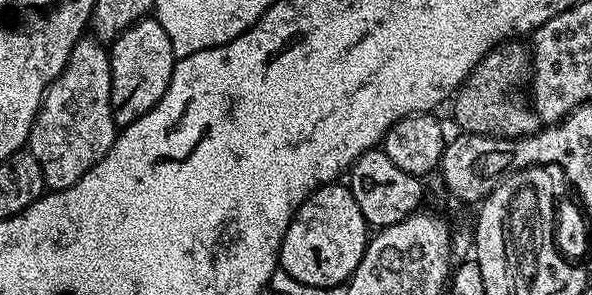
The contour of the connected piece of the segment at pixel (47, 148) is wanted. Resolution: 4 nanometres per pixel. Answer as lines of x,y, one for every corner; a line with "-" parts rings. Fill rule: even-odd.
84,35
73,47
67,66
43,97
43,105
31,128
29,151
41,163
41,175
48,190
73,187
89,167
93,167
109,151
117,136
117,126
111,114
111,58
104,42
94,36

